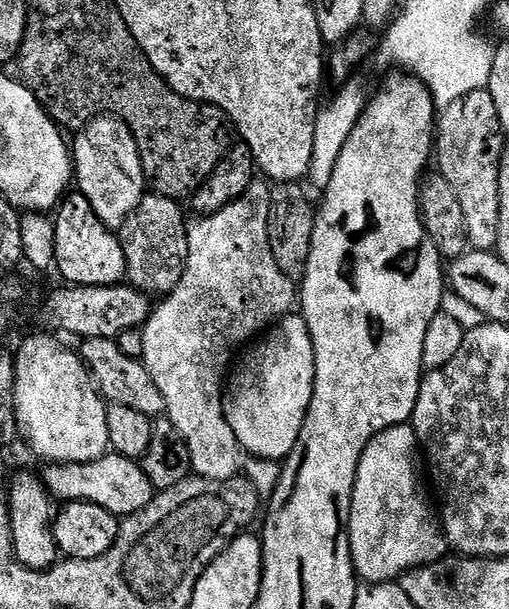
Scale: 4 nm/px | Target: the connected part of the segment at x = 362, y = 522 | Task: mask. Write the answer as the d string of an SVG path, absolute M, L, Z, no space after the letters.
M406 424L403 426L392 426L383 432L379 432L367 445L363 456L359 460L359 468L355 476L353 484L353 495L347 499L347 506L349 506L349 514L347 510L347 542L349 538L348 557L353 563L353 568L356 577L365 584L393 584L402 576L409 573L410 570L416 570L419 566L427 566L431 562L440 562L446 557L447 543L444 533L441 529L440 521L429 510L425 510L425 506L421 503L421 498L417 495L417 458L419 462L419 443L417 434L413 431L412 425Z

